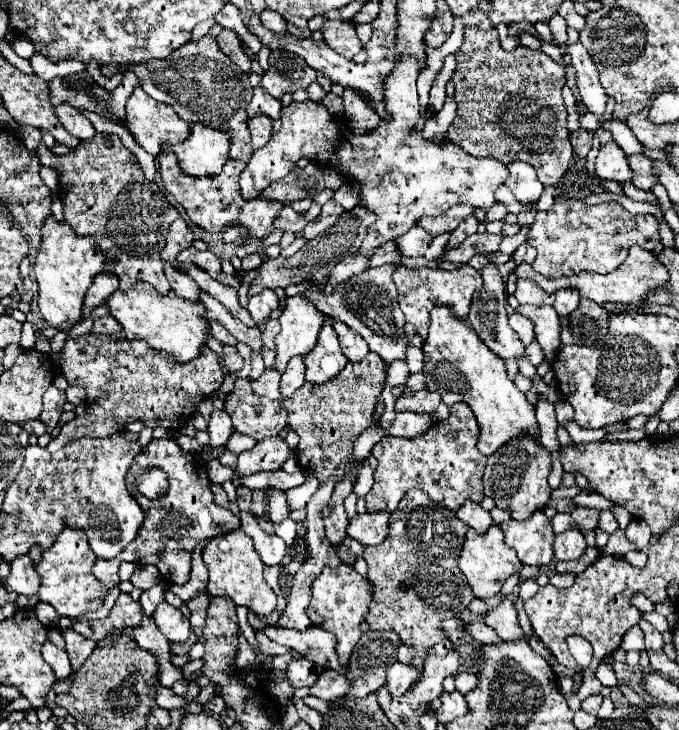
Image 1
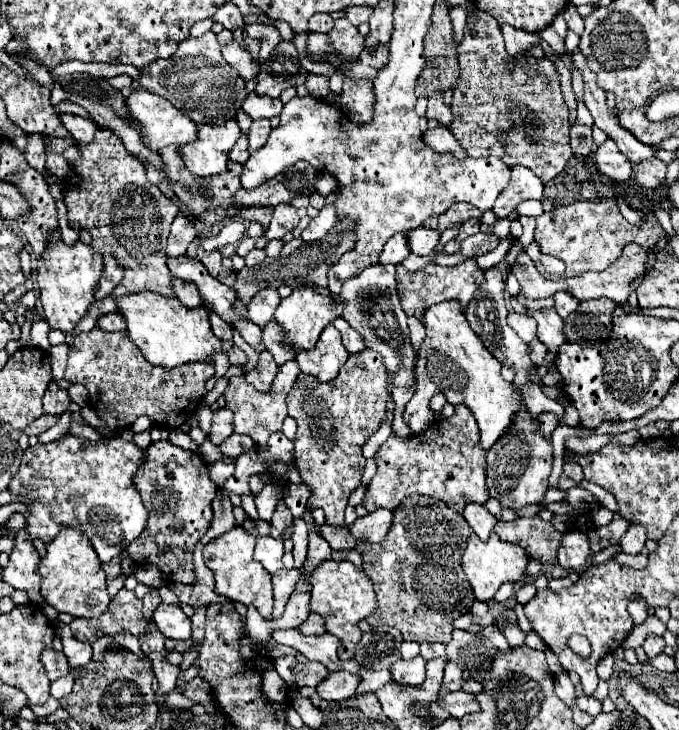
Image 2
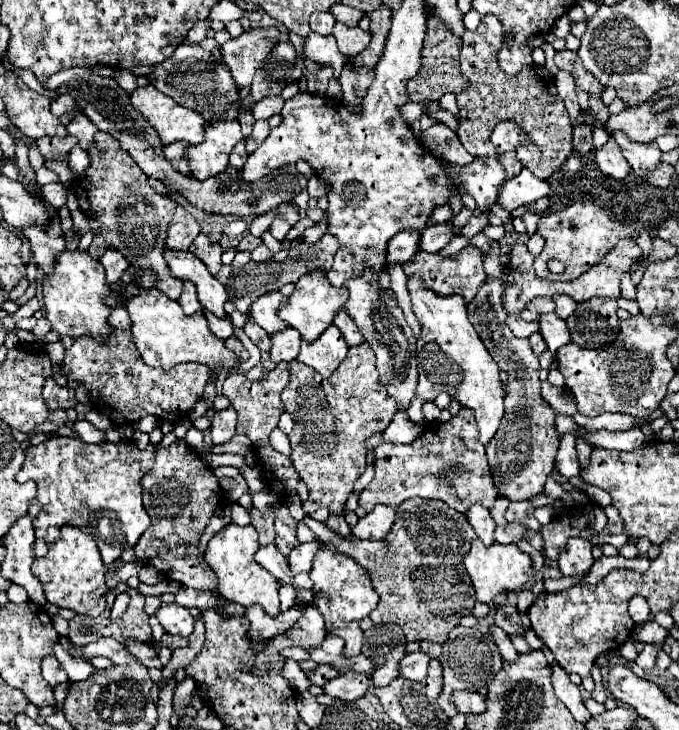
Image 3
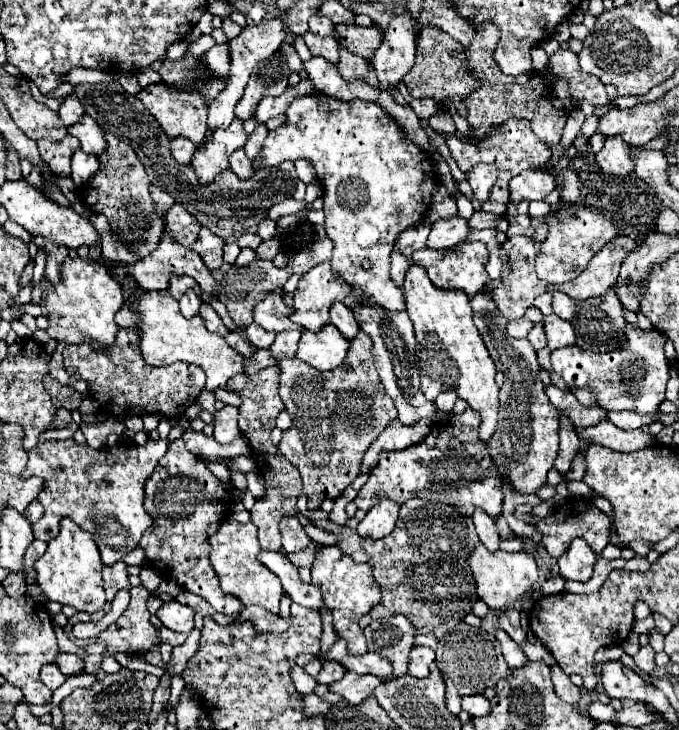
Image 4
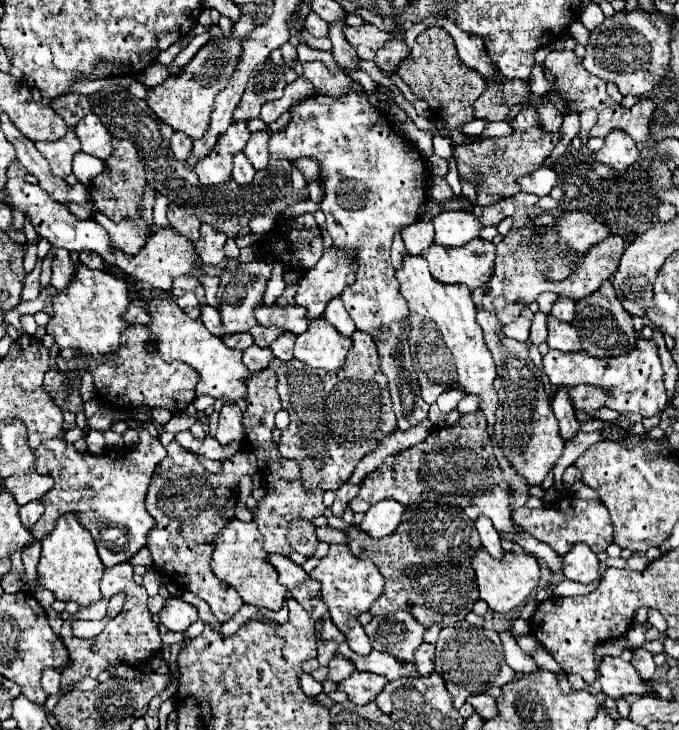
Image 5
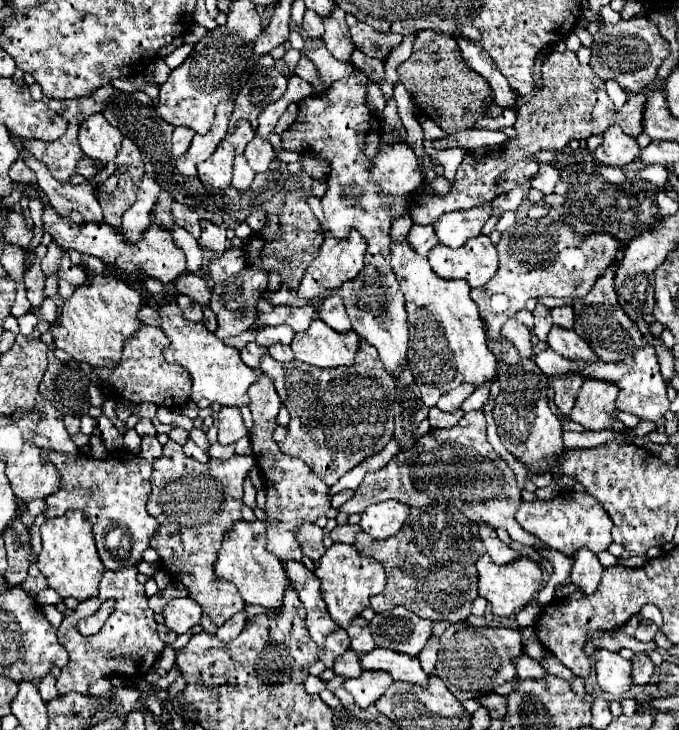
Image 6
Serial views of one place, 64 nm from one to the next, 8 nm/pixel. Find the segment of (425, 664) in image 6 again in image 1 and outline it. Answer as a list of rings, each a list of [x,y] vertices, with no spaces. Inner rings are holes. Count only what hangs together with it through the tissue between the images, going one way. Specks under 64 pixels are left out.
[[[394,662],[388,668],[388,688],[392,694],[404,694],[406,690],[410,690],[412,686],[416,686],[420,682],[422,670],[412,666],[412,664],[400,664]]]

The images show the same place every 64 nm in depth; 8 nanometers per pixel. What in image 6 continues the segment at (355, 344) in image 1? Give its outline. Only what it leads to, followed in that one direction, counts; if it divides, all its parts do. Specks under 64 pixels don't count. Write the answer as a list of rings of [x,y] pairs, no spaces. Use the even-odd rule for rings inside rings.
[[[330,296],[322,302],[318,316],[322,322],[326,322],[330,328],[334,328],[336,332],[346,332],[350,330],[350,320],[346,314],[346,308],[342,304],[340,296]]]

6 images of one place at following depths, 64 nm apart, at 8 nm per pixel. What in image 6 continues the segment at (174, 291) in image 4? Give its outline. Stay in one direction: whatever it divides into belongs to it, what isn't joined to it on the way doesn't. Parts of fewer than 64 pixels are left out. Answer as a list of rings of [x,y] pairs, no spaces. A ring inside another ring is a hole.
[[[189,273],[188,275],[181,276],[176,281],[176,288],[180,294],[190,296],[192,300],[199,303],[201,306],[208,305],[210,298],[210,288],[206,284],[204,278]]]

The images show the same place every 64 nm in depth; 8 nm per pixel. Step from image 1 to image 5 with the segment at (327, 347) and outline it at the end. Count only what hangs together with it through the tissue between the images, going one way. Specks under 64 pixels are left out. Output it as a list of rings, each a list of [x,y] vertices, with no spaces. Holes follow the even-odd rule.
[[[324,318],[312,320],[308,330],[296,336],[294,358],[310,364],[312,368],[336,370],[344,364],[348,350],[352,348],[352,338],[340,336],[332,324]]]

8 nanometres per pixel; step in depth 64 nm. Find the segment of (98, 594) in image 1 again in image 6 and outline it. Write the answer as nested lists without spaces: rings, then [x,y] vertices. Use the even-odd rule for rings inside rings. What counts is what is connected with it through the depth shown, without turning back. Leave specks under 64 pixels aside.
[[[72,510],[64,516],[50,518],[40,526],[40,534],[42,554],[38,558],[38,568],[48,578],[48,586],[54,588],[62,598],[72,596],[76,600],[86,600],[90,596],[96,596],[106,568],[96,552],[92,524],[86,520],[86,516],[80,510]]]

